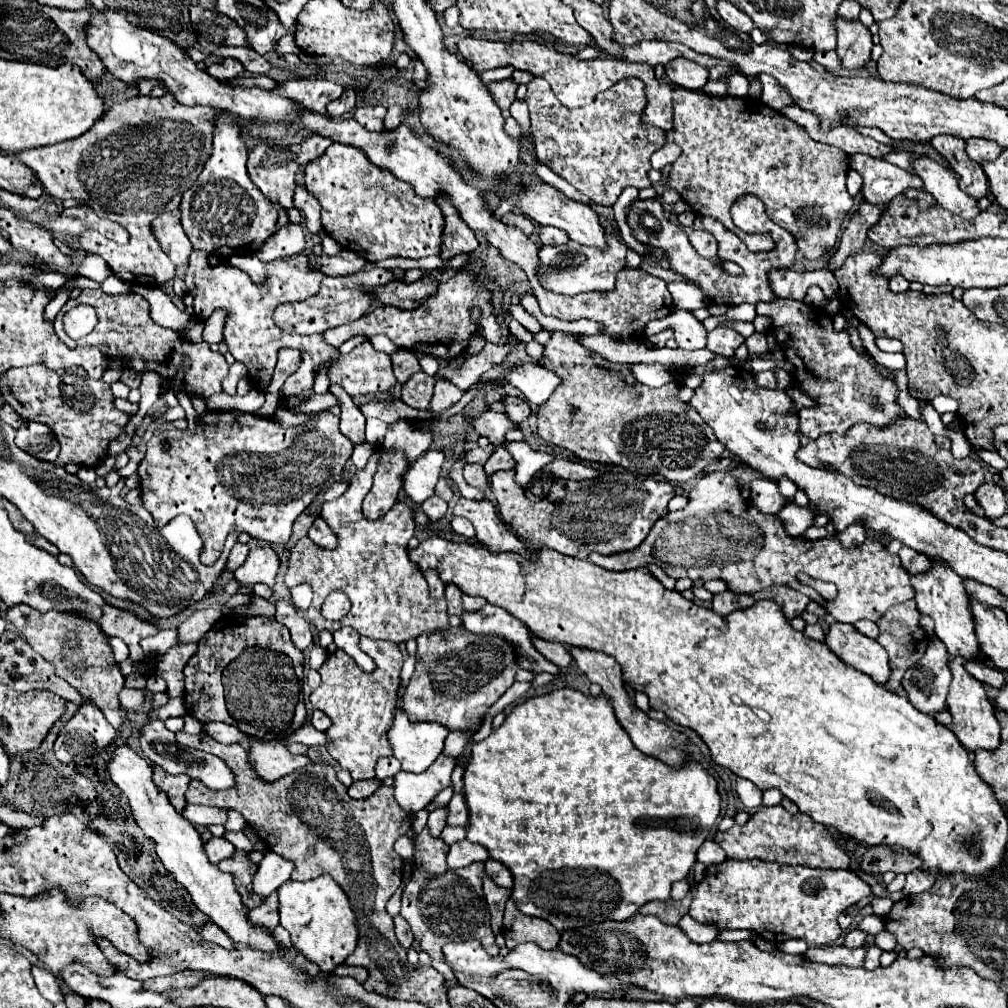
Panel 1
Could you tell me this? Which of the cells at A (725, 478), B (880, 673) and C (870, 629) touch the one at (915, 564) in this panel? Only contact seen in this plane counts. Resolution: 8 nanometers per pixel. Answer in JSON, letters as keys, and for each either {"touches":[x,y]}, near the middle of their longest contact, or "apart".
{"A":{"touches":[901,565]},"B":"apart","C":"apart"}

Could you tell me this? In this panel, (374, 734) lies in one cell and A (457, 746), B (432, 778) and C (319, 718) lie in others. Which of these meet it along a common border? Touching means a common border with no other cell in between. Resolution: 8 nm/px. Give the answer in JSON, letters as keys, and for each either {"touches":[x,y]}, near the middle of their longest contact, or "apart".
{"A":"apart","B":"apart","C":{"touches":[326,715]}}

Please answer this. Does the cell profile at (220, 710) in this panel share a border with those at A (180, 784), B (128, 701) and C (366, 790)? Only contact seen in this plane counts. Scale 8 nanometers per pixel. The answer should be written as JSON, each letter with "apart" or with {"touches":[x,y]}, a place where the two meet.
{"A":"apart","B":"apart","C":"apart"}

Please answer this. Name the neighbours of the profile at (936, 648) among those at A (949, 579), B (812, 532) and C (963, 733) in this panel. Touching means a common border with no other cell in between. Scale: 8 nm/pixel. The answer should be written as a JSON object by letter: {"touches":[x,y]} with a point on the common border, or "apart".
{"A":{"touches":[943,643]},"B":"apart","C":{"touches":[950,683]}}

